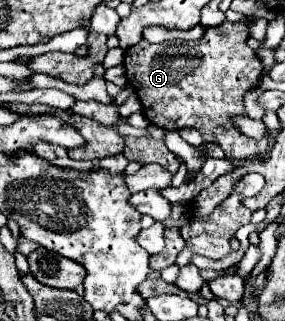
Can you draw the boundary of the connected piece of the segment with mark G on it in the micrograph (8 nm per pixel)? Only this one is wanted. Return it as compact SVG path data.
M245 17L237 23L225 21L219 27L207 27L201 41L163 41L155 45L143 39L129 47L123 65L147 121L165 131L195 127L205 141L217 141L227 159L265 155L269 149L269 131L265 137L253 139L243 135L231 121L233 115L245 115L243 95L255 89L263 75L263 63L245 45L253 21L255 17Z

